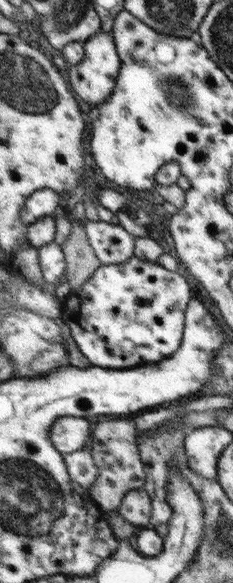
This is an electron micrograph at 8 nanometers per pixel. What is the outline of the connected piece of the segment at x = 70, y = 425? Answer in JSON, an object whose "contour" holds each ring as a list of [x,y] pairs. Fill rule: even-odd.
{"contour":[[[78,416],[59,418],[51,428],[51,439],[64,455],[76,452],[90,445],[90,422]]]}

